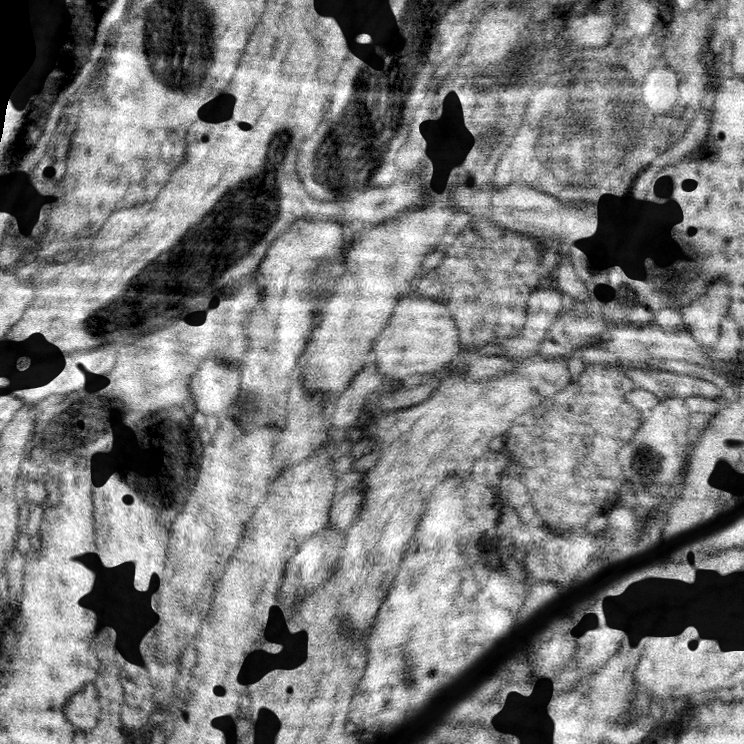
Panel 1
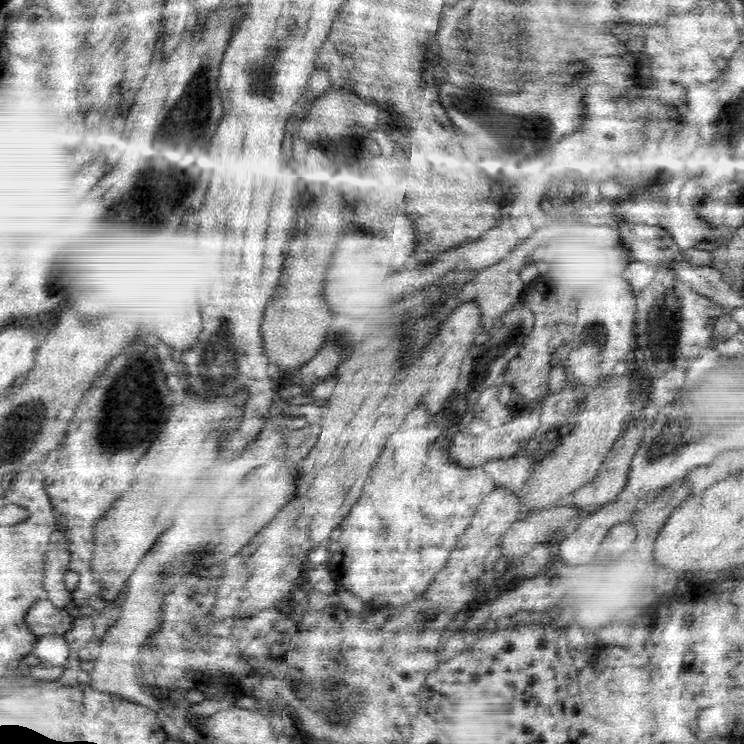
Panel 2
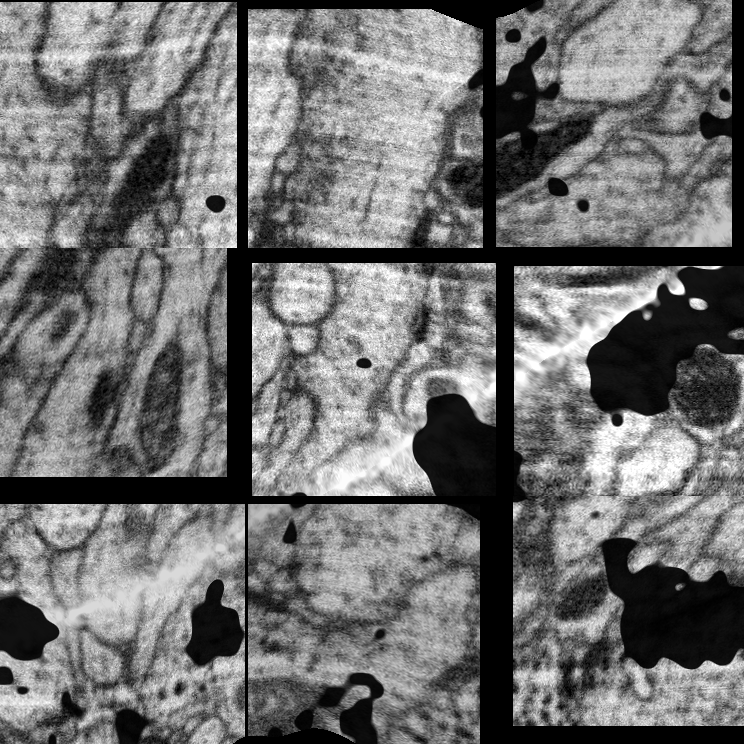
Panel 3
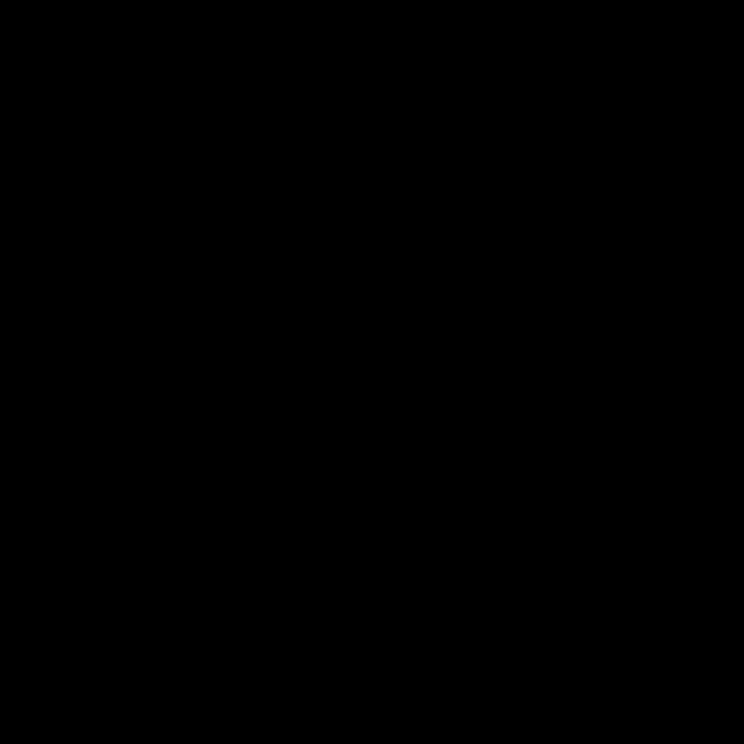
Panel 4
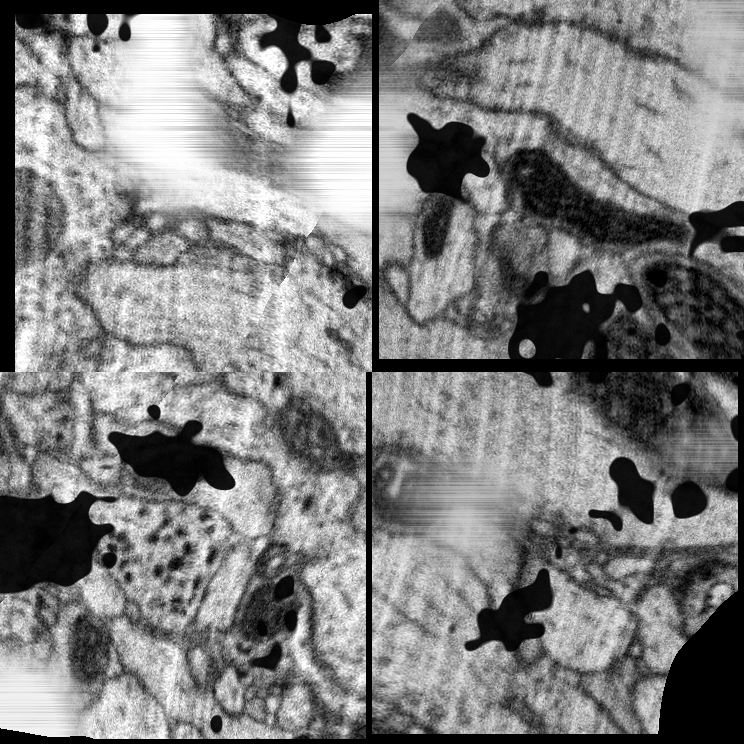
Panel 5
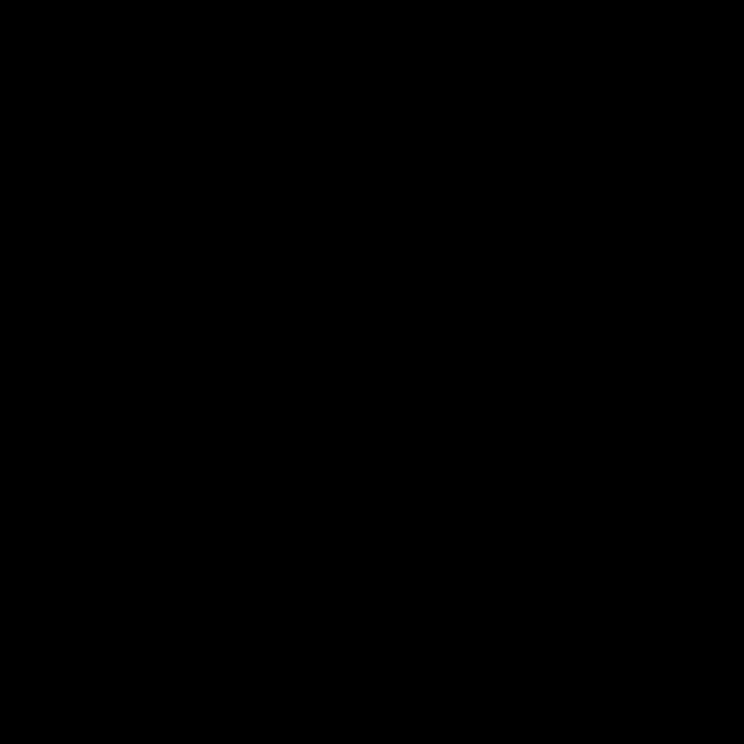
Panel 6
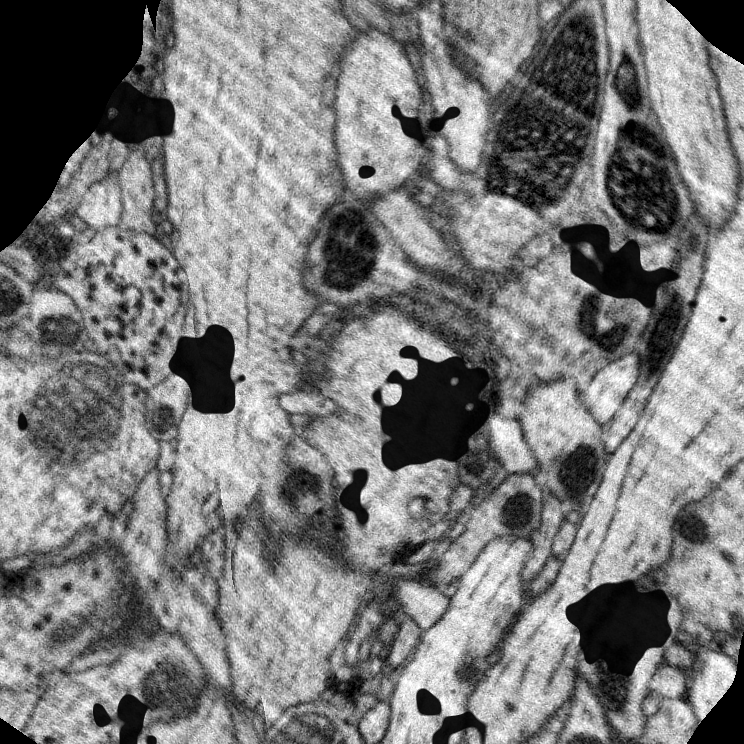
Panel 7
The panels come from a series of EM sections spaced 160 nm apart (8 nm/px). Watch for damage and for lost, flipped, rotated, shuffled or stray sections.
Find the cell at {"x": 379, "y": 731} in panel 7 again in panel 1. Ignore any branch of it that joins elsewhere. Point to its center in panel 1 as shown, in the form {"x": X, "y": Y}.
{"x": 82, "y": 711}

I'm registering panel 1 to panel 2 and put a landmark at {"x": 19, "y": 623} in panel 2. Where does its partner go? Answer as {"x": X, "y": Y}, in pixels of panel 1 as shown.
{"x": 75, "y": 708}

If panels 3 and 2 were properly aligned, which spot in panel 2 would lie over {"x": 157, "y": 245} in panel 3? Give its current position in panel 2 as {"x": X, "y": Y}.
{"x": 187, "y": 224}

